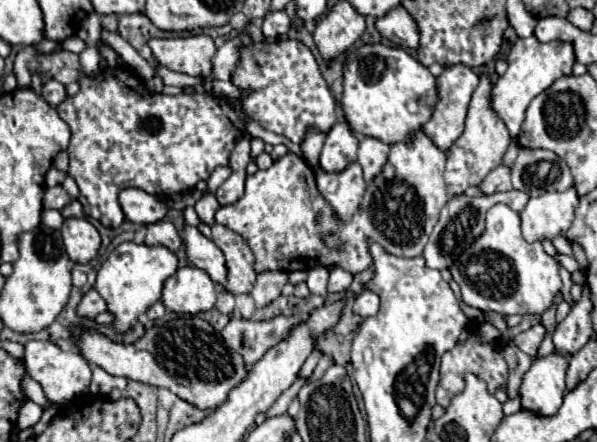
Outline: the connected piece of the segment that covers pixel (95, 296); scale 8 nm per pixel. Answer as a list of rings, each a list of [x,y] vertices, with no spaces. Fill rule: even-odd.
[[[89,290],[89,292],[83,296],[83,300],[77,304],[77,316],[93,320],[97,314],[105,312],[105,308],[107,308],[107,306],[105,306],[105,300],[99,296],[99,292]]]

